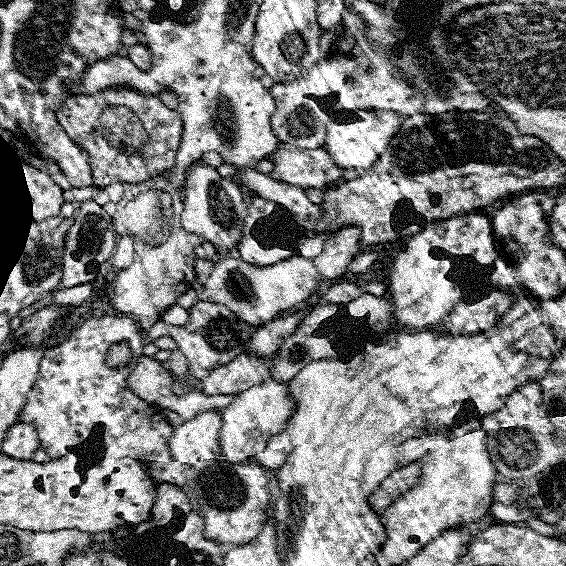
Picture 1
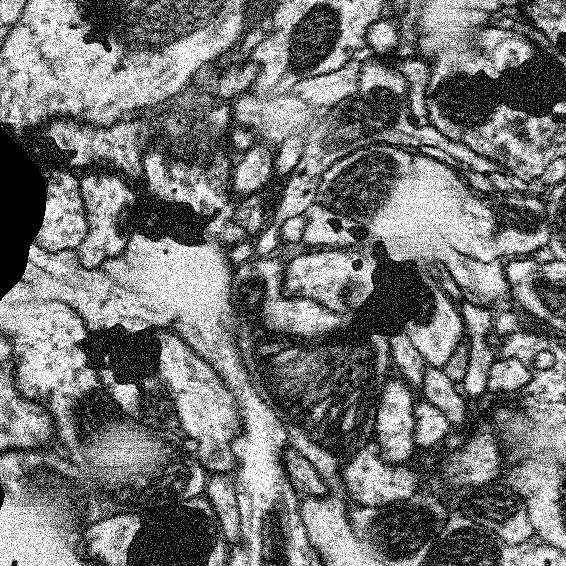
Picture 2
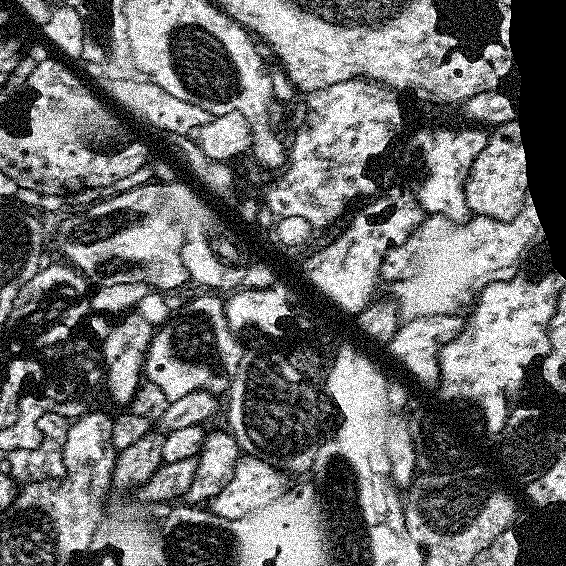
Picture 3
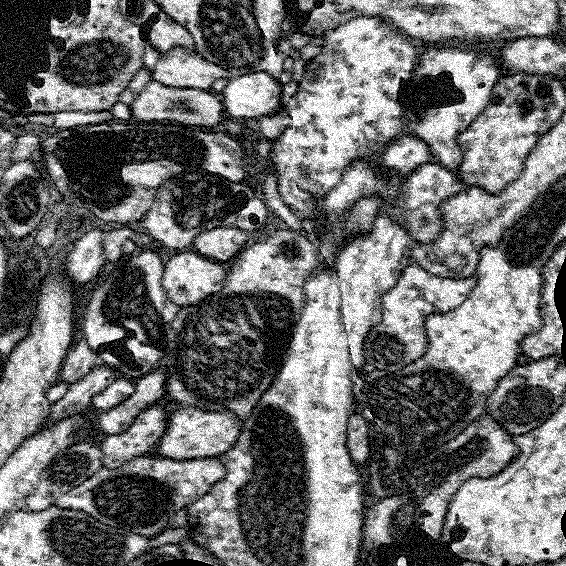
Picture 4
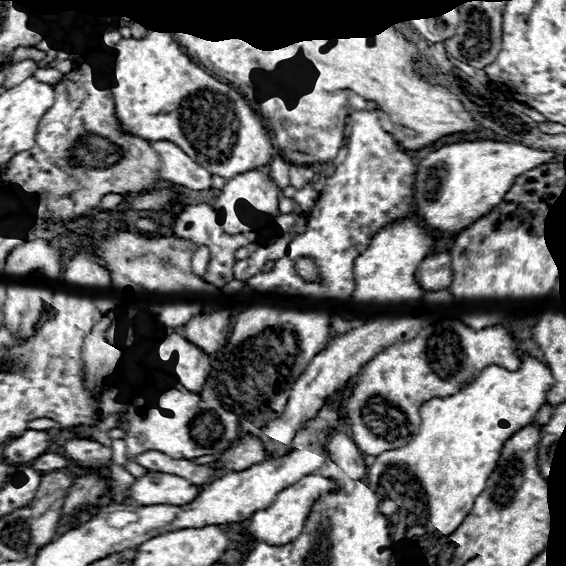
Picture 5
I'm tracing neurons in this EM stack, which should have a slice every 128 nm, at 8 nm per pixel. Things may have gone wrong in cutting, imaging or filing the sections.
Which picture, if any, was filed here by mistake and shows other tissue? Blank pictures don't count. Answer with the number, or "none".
none

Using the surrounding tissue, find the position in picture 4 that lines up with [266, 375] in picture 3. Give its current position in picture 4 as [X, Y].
[196, 333]

